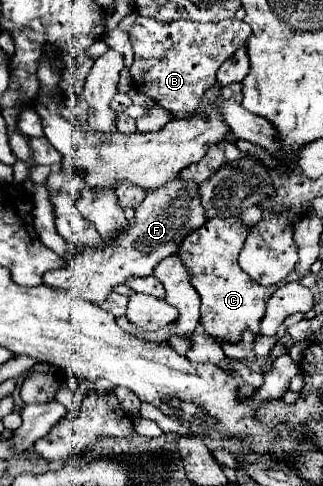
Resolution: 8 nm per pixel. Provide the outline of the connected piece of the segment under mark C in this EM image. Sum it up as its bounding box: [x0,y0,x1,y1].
[179,218,277,340]

